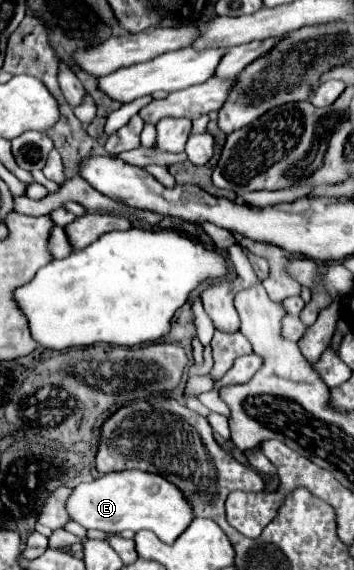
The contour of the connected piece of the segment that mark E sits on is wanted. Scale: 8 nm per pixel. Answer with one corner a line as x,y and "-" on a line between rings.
137,469
131,471
119,471
119,473
107,473
95,481
77,485
69,499
67,499
67,513
69,519
79,523
81,527
99,529
105,533
121,533
125,529
131,531
153,531
163,543
173,543
193,521
193,513
189,503
183,495
179,495
179,489
167,479
143,473

